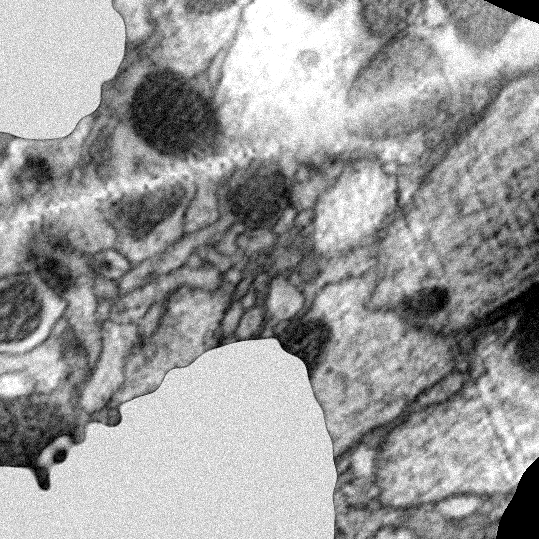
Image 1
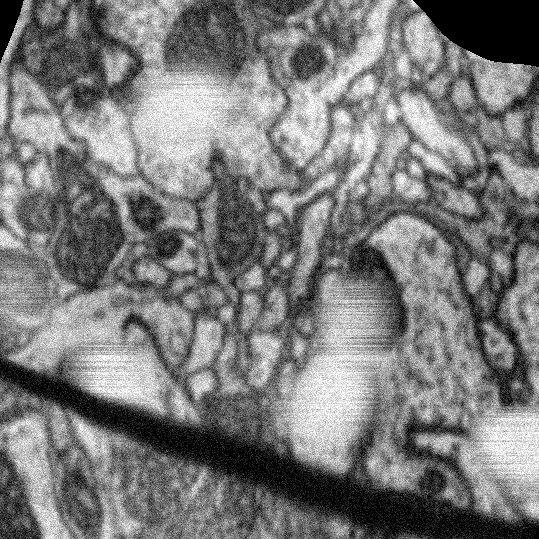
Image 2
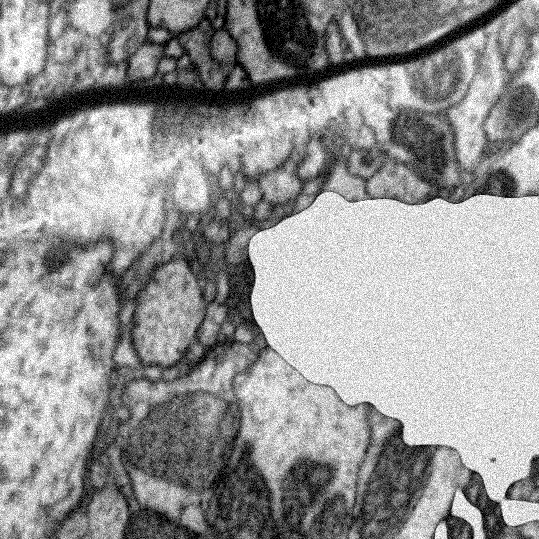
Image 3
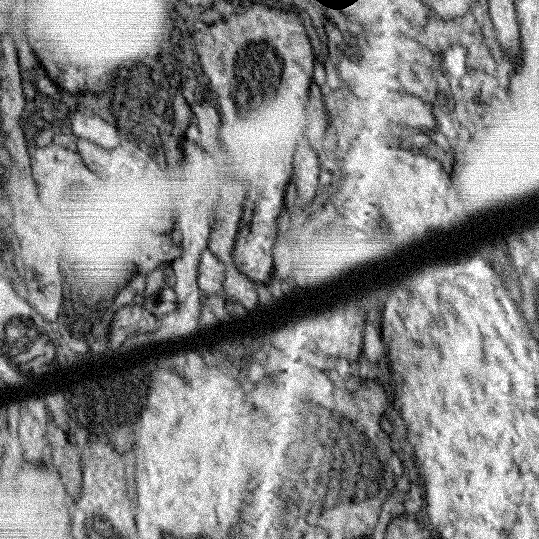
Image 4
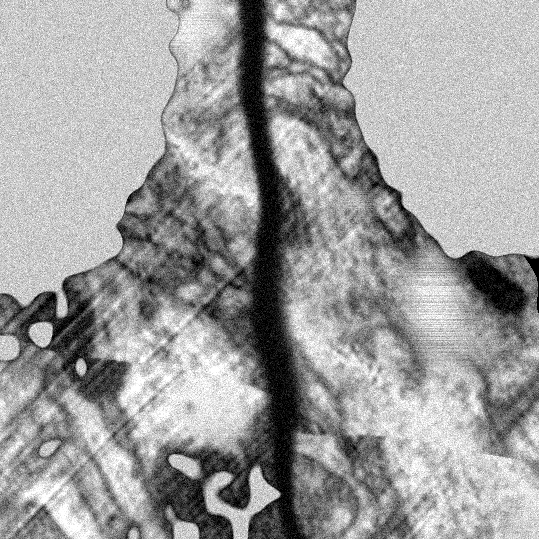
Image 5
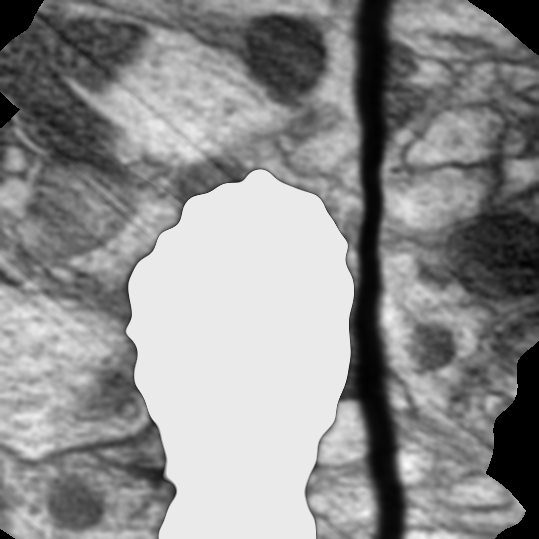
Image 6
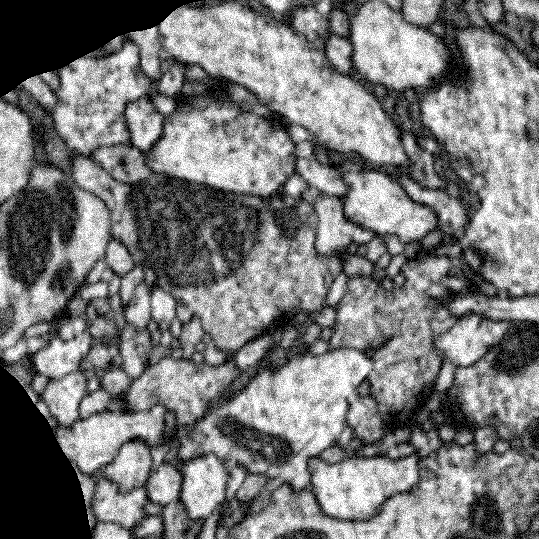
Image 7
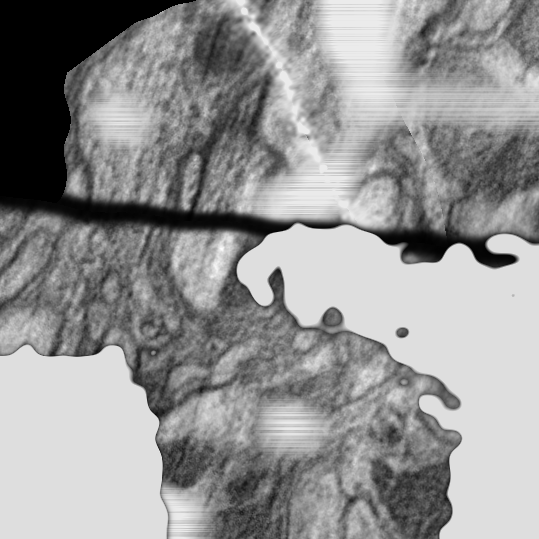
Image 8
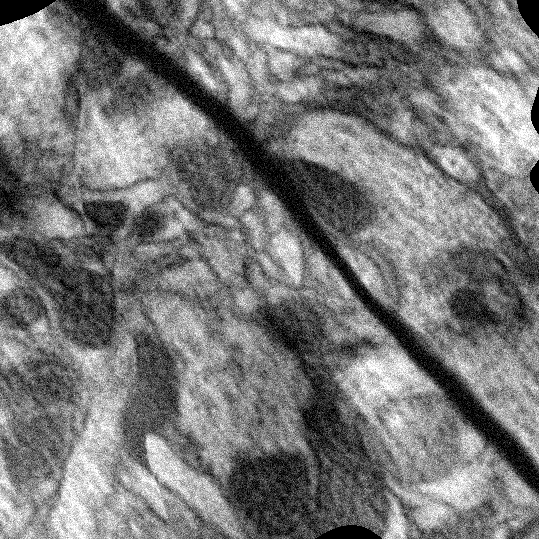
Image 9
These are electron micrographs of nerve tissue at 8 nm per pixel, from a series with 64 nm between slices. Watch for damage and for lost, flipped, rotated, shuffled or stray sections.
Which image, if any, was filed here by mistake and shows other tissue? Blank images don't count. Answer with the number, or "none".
7

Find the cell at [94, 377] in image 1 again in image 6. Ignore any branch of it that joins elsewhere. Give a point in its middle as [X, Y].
[327, 138]

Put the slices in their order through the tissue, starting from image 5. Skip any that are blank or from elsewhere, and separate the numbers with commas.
5, 9, 2, 6, 8, 4, 3, 1

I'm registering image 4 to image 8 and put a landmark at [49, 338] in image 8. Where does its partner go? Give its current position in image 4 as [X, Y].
[435, 8]

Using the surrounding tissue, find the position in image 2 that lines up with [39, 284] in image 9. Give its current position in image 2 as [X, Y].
[65, 201]

